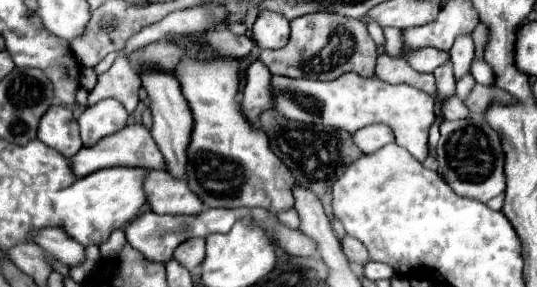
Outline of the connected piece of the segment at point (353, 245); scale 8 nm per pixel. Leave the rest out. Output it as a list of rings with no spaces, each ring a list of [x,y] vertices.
[[[346,236],[346,238],[342,240],[342,246],[344,246],[344,254],[348,256],[350,262],[356,262],[356,264],[360,264],[360,266],[366,266],[366,262],[370,260],[368,250],[366,250],[358,240],[354,240],[352,236]]]

